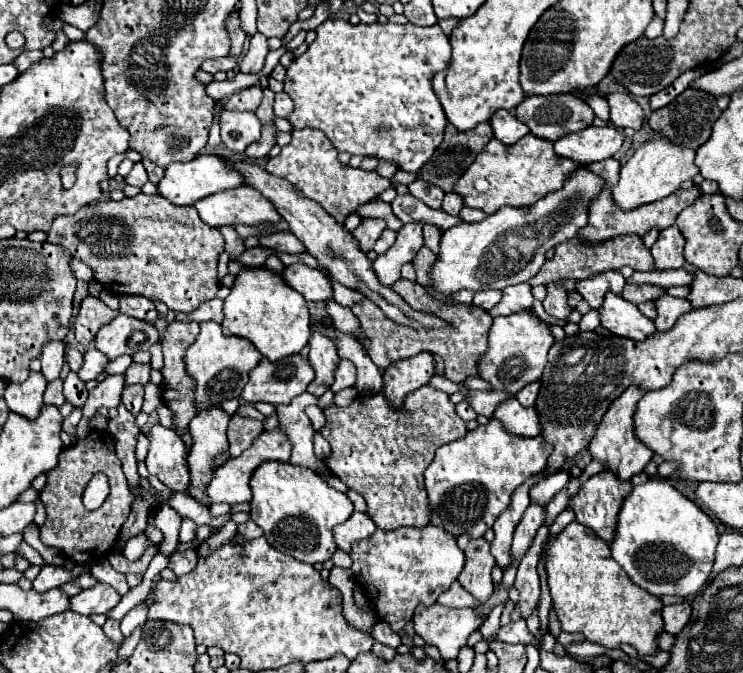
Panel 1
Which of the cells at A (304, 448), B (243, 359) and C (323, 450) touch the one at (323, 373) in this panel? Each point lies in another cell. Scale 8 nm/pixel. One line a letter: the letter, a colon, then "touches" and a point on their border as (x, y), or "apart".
A: touches (311, 394)
B: apart
C: apart

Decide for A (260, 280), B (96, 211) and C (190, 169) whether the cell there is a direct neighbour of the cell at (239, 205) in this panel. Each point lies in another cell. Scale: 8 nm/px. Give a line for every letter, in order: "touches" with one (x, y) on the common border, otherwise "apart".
A: apart
B: touches (202, 220)
C: touches (217, 192)

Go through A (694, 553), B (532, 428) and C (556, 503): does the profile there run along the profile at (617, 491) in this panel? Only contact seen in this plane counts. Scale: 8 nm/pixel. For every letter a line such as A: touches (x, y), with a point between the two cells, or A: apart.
A: touches (618, 514)
B: apart
C: touches (578, 491)

